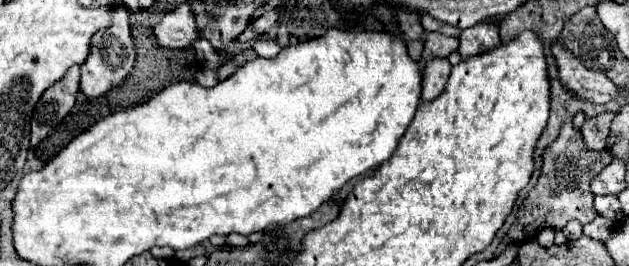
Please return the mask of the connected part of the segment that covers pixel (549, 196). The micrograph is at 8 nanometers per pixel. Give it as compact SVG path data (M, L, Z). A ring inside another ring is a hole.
M566 122L560 130L560 138L544 152L542 176L538 178L534 190L528 192L526 200L520 204L520 210L516 214L516 224L524 226L526 238L534 236L538 228L562 230L566 222L574 218L580 220L582 224L592 222L598 214L596 208L592 206L594 194L590 192L590 180L596 174L600 174L600 170L606 168L610 162L612 162L612 154L608 154L608 158L602 158L602 152L586 150L580 132L574 130L572 122Z

